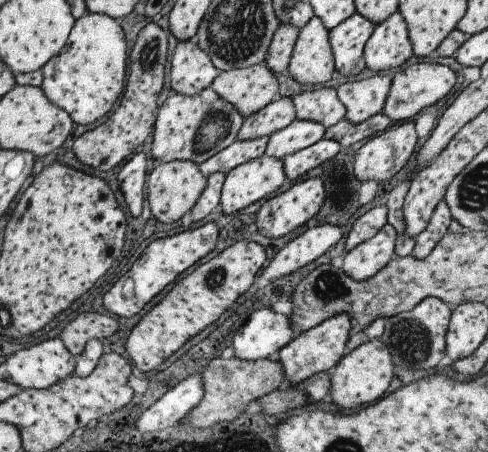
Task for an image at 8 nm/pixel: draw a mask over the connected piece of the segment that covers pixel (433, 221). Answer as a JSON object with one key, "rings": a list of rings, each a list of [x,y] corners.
{"rings":[[[443,199],[433,210],[427,227],[415,238],[415,247],[412,256],[417,259],[427,257],[428,253],[439,243],[447,233],[447,228],[454,217],[451,215],[447,202]]]}

